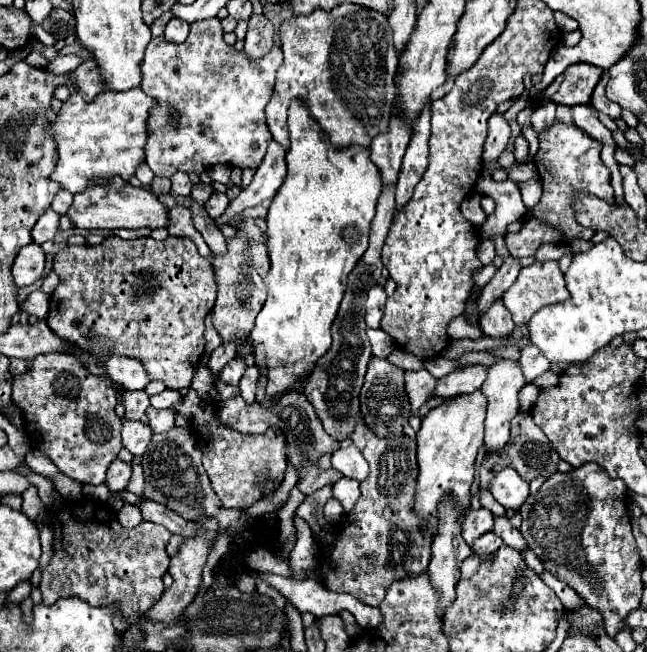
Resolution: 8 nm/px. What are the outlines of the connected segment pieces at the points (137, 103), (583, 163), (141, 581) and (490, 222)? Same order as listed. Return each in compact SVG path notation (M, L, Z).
M140 87L128 91L106 91L94 101L84 101L84 93L74 91L70 99L64 101L56 121L48 125L48 131L56 137L60 153L52 181L60 183L70 193L80 193L94 181L108 183L116 175L128 181L144 163L148 113L154 105L156 99L148 97Z
M554 119L554 123L546 127L538 139L540 139L540 149L536 153L534 165L542 179L544 195L536 207L528 209L524 217L524 227L518 233L506 235L506 247L512 257L532 257L542 243L566 243L574 237L590 241L594 231L578 225L574 218L571 200L575 200L577 193L586 191L600 199L614 201L610 171L600 159L602 143L586 135L574 123L564 123L560 119Z
M82 501L72 503L64 511L58 513L62 521L52 521L54 529L54 557L50 565L42 571L40 591L44 595L44 603L52 605L60 597L78 595L80 599L88 601L90 605L120 605L124 613L146 613L164 593L162 575L168 571L170 557L166 553L166 543L172 533L164 529L162 525L142 521L136 529L124 529L116 521L116 515L112 511L106 511L106 507L96 501Z
M483 170L476 179L474 189L476 189L476 193L486 195L486 197L494 199L494 203L496 203L496 211L482 225L482 237L506 233L508 223L524 217L526 207L522 203L520 185L516 181L506 179L506 181L496 182L490 171Z

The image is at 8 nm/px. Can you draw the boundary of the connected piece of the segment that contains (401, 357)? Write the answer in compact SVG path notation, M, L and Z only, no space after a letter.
M396 347L387 360L404 370L417 371L423 368L422 360L403 352L400 347Z

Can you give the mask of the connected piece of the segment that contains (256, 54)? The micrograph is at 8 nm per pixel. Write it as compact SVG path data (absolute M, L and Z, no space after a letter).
M252 15L248 21L248 33L244 39L244 53L250 61L258 61L264 57L274 45L274 25L266 19L266 15Z

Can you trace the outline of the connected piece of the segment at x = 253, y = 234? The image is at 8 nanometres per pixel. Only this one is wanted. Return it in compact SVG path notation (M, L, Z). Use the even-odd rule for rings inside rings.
M244 219L238 225L238 235L228 239L228 253L224 253L224 257L212 255L212 267L218 283L218 299L212 309L212 323L222 337L222 343L232 341L236 333L246 339L254 327L256 315L266 301L266 287L262 279L270 269L270 259L264 247L264 233L266 219Z

